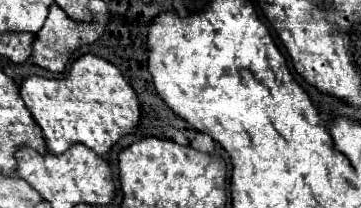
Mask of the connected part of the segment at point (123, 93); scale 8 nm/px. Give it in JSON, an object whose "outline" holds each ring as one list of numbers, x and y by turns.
{"outline":[[90,53,80,57,64,79,28,77,22,83,20,95,42,127,48,151,54,155,62,155,74,143,82,143,94,153,104,155,140,125,140,103,132,85,118,67]]}

